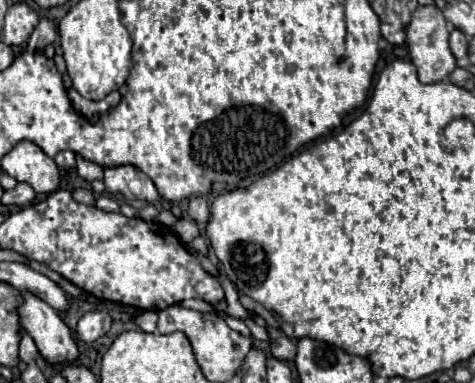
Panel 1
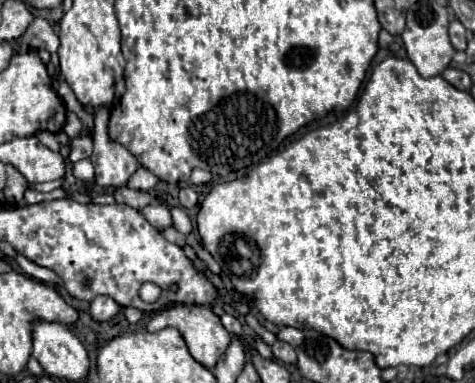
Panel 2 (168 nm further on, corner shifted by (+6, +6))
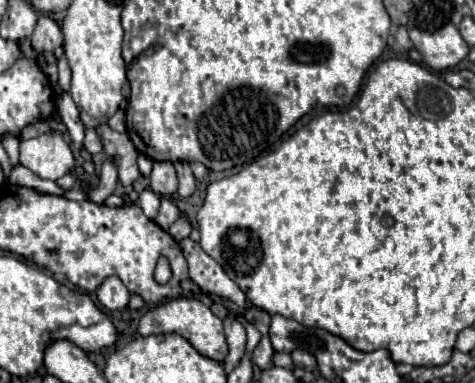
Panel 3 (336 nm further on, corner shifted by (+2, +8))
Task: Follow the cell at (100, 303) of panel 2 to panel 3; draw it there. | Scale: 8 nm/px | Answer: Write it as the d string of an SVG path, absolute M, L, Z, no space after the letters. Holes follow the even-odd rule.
M111 276L111 278L107 278L107 280L99 286L97 298L99 298L99 302L101 302L107 310L123 310L123 308L127 306L127 302L129 302L129 292L127 292L127 288L121 284L119 278Z

